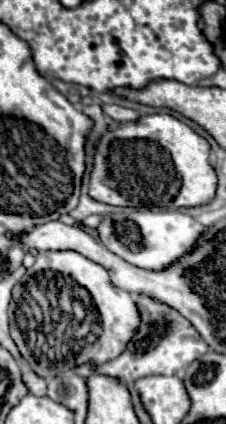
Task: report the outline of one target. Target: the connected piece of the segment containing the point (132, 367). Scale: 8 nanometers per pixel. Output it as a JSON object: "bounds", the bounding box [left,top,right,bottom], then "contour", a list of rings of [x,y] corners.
{"bounds":[97,297,209,385],"contour":[[[137,297],[137,307],[141,311],[141,331],[137,331],[133,343],[129,343],[123,355],[99,365],[97,371],[131,385],[145,375],[175,375],[209,351],[209,345],[179,311],[173,311],[171,307],[165,307],[163,303],[157,303],[149,297]]]}

